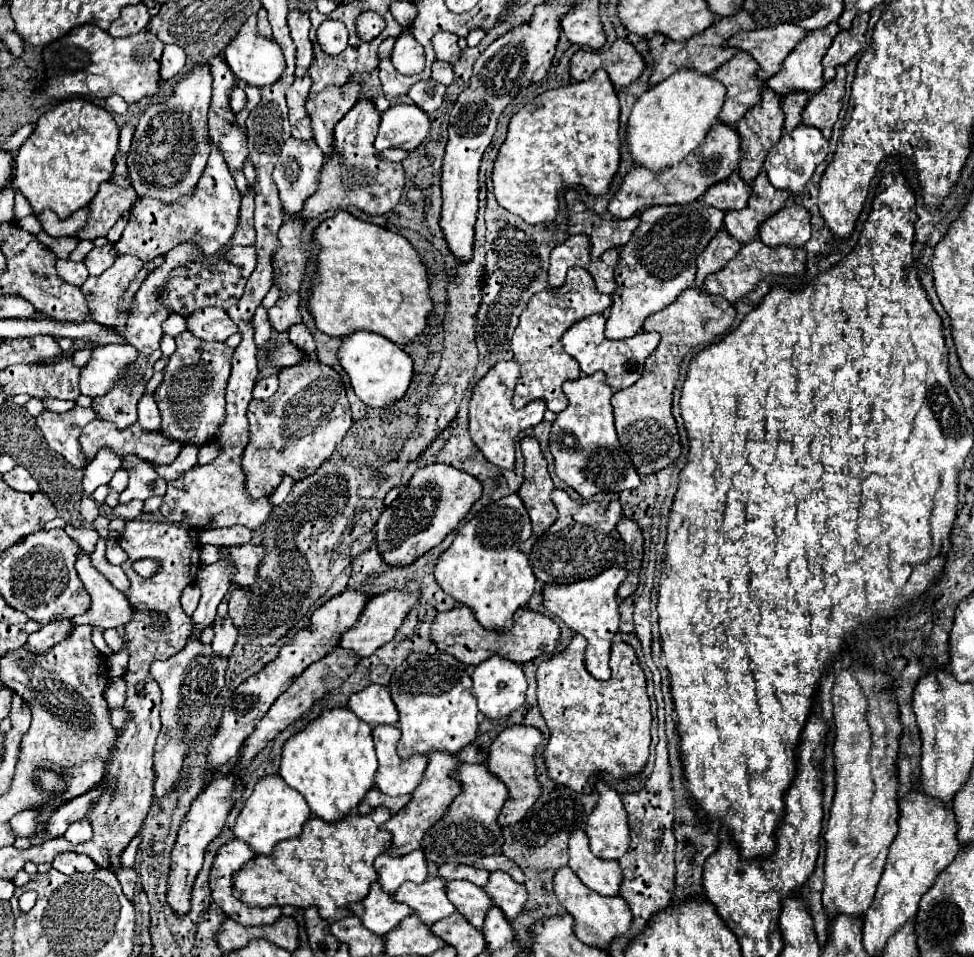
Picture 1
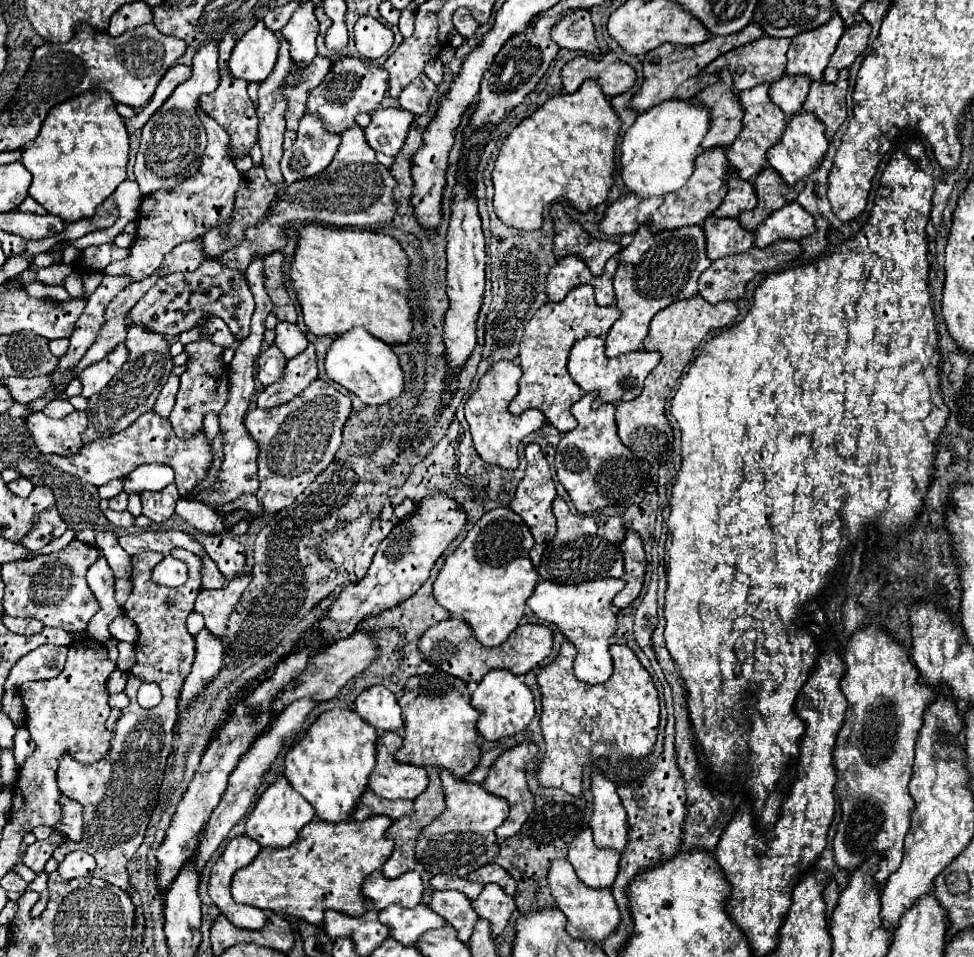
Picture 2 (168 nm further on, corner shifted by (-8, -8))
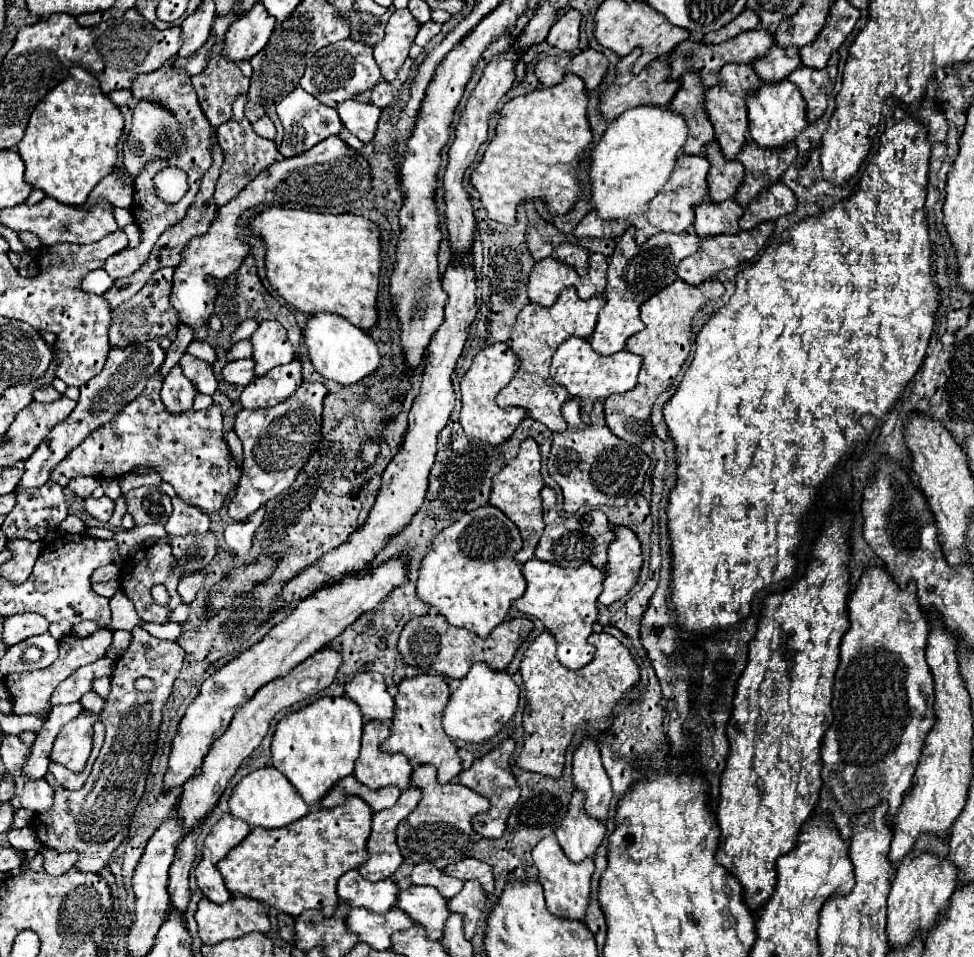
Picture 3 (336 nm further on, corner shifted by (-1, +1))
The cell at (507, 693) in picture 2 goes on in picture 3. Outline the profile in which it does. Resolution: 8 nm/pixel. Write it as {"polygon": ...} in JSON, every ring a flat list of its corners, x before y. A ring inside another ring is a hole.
{"polygon":[[477,662,471,666,469,674,461,680,459,688,451,692,449,704,441,720,445,734,453,742,467,742,467,744,485,742,493,738,503,728,503,724,507,724,513,718,517,710,517,702,519,702,519,688,511,680,511,676,499,670,493,672,483,662]]}

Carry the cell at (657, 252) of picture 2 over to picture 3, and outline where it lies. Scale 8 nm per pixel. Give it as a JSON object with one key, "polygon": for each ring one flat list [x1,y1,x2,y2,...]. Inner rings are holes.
{"polygon":[[633,228,625,230,625,234,617,240,615,252,609,260,607,288,603,294,605,306,599,312,595,332,589,340,591,348,601,356,621,352,625,348,627,338,643,330,643,322,639,318,639,306,655,292,677,280,675,272,679,262,691,256,693,252,697,252,697,244,699,244,697,234,683,232,683,234,657,234,651,240,647,240,643,246,637,246,633,234,635,234]]}

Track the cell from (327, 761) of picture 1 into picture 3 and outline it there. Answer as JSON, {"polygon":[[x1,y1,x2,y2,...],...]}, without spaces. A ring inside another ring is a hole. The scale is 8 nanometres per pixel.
{"polygon":[[325,696,313,704,281,718,273,734,273,766,297,788,301,798,313,806,339,782,353,774,363,734,359,706,347,696]]}

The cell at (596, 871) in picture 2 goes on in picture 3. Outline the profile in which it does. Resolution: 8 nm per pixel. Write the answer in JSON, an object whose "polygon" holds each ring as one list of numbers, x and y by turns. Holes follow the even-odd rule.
{"polygon":[[575,790,573,798,569,802,569,810,567,810,561,826,555,830,555,836,557,836,563,852,573,862,593,858,597,846,601,844,601,840,607,832,603,822,589,818,589,814,583,808,583,802,585,802,585,794]]}

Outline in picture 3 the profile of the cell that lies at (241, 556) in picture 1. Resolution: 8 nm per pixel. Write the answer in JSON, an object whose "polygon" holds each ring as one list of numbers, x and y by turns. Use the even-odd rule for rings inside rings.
{"polygon":[[175,496,173,498,173,512,169,516,169,522,165,524,165,530,169,534,179,534,179,536,205,534,209,530,207,520,209,520,209,516,203,510,189,506,179,496]]}

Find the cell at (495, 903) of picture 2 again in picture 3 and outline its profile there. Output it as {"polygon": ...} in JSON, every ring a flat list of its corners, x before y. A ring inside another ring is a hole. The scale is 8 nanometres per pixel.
{"polygon":[[477,880,473,882,465,882,463,890,459,894,455,894,447,906,451,912,463,914,463,930,465,930,465,938,471,940,477,928,477,920,483,914,483,906,487,902,487,894,481,888,481,884]]}

